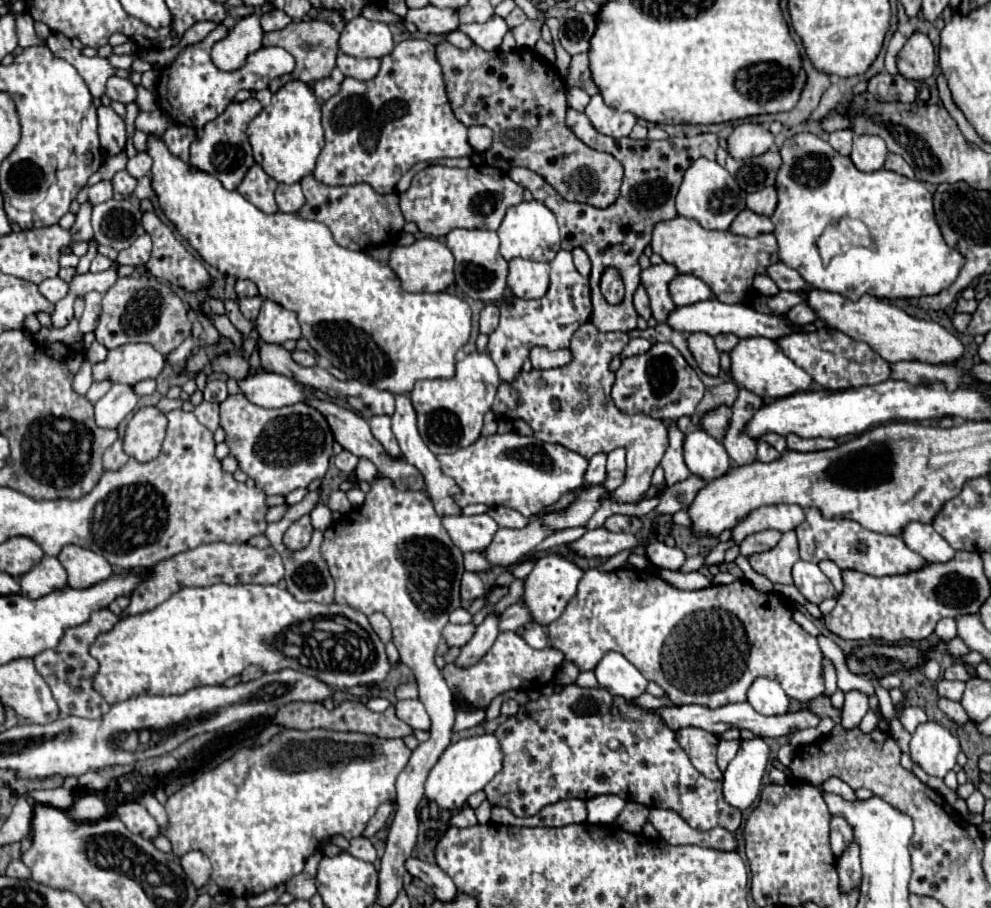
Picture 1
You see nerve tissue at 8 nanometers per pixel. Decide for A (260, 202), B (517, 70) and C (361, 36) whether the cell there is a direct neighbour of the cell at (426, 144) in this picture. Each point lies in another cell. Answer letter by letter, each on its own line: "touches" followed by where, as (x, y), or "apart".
A: apart
B: touches (446, 91)
C: touches (389, 52)

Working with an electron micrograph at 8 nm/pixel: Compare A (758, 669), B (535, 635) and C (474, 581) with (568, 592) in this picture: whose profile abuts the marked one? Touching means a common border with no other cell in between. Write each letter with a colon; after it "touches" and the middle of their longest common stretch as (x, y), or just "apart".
A: touches (568, 601)
B: touches (539, 623)
C: apart

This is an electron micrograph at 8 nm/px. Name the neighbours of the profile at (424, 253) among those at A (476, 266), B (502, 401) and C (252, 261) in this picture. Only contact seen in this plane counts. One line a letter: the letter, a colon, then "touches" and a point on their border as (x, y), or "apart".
A: touches (454, 260)
B: apart
C: touches (410, 291)

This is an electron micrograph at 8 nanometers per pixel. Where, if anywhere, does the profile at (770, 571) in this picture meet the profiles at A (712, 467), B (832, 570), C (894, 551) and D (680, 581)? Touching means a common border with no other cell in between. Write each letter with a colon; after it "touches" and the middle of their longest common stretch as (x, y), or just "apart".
A: apart
B: apart
C: touches (797, 543)
D: apart

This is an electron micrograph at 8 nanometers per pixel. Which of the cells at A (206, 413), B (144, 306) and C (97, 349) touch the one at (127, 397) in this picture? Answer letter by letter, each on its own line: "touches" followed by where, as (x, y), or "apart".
A: apart
B: apart
C: apart

